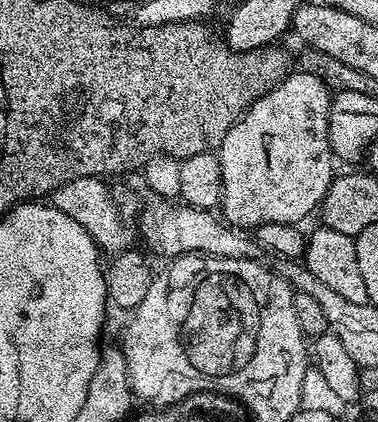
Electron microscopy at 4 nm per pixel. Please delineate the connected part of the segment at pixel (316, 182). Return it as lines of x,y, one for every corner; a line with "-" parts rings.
293,71
274,90
258,98
240,121
222,138
218,155
222,170
222,194
218,205
223,219
237,230
255,230
264,223
299,225
319,209
332,185
334,157
328,142
328,115
332,113
333,93
314,74

